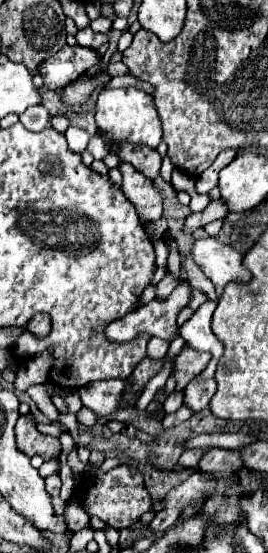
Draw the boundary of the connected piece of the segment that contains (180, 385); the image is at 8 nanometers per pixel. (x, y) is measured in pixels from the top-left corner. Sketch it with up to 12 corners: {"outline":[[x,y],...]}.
{"outline":[[185,343],[171,361],[175,389],[207,367],[211,353],[199,353]]}

